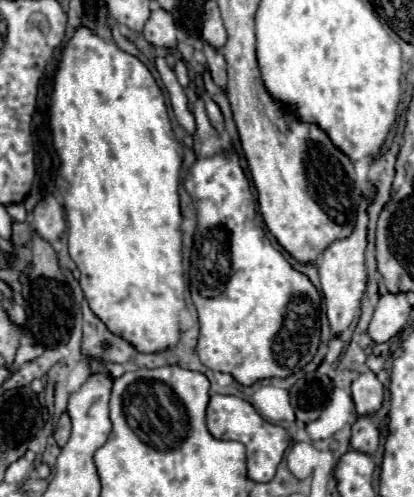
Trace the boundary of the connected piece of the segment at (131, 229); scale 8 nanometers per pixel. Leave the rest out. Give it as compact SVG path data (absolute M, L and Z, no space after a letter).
M78 27L72 39L60 53L60 61L54 73L54 89L52 89L52 105L50 105L50 129L52 143L60 157L60 169L56 177L56 187L62 193L66 221L68 221L68 247L70 257L80 269L80 287L90 303L90 309L120 337L128 339L138 351L164 351L164 347L172 347L180 337L178 313L184 309L184 271L182 271L182 239L180 239L180 167L182 167L182 147L174 137L172 123L168 117L168 109L164 103L164 93L158 87L156 79L148 71L148 67L134 55L118 49L114 43L104 41L88 27Z

